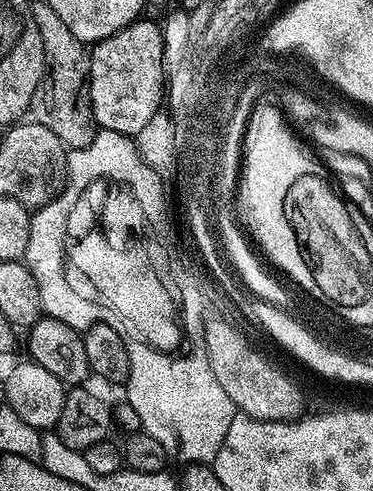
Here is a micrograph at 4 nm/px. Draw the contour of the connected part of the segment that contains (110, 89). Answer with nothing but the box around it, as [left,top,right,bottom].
[89,17,165,137]

